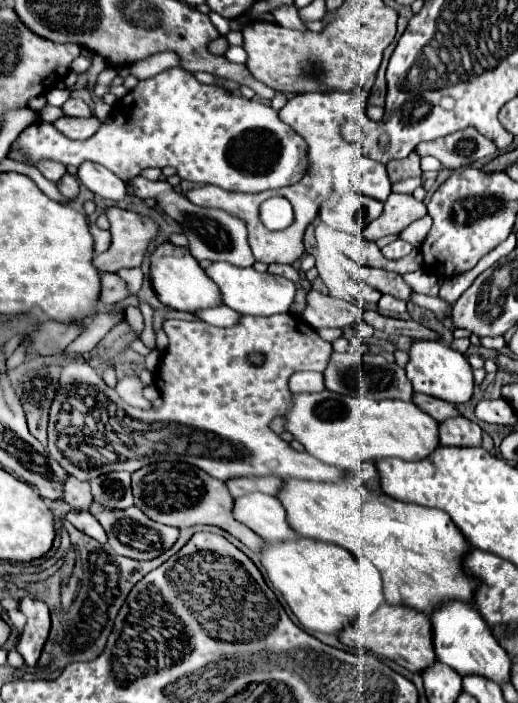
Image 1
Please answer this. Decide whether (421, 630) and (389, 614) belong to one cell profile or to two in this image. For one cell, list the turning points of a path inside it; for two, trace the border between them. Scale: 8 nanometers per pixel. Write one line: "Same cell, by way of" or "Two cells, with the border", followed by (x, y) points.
Same cell, by way of (404, 626)

